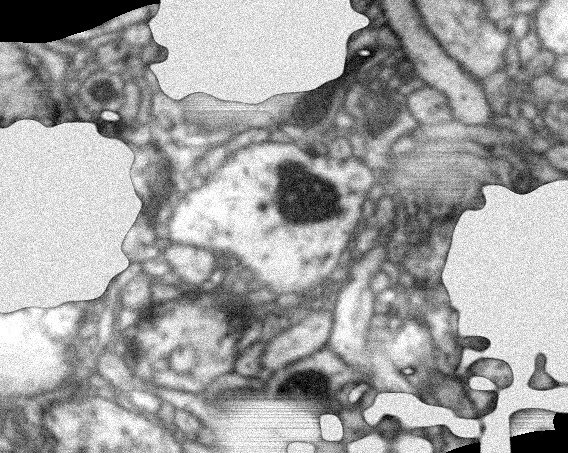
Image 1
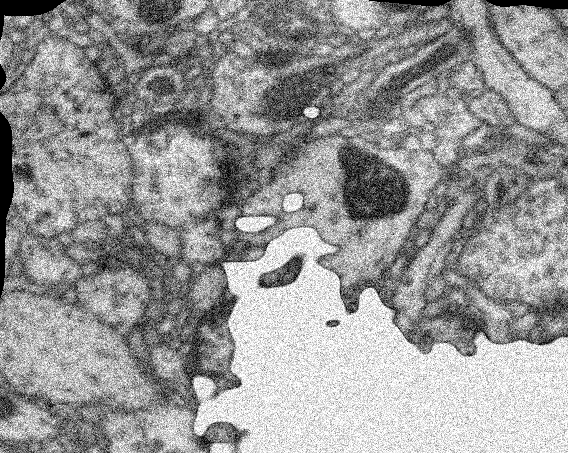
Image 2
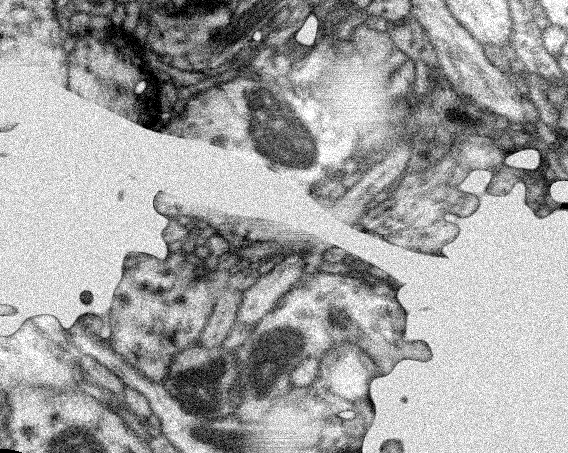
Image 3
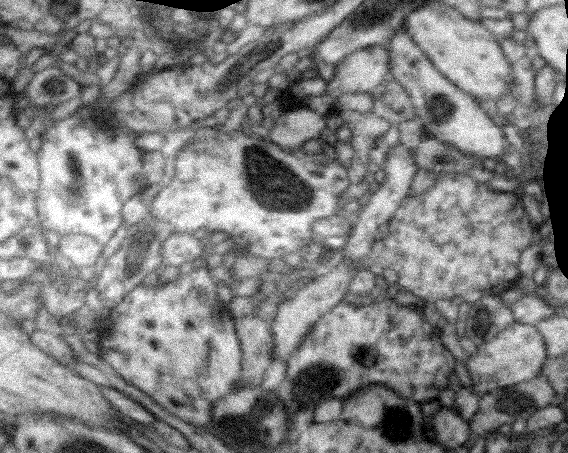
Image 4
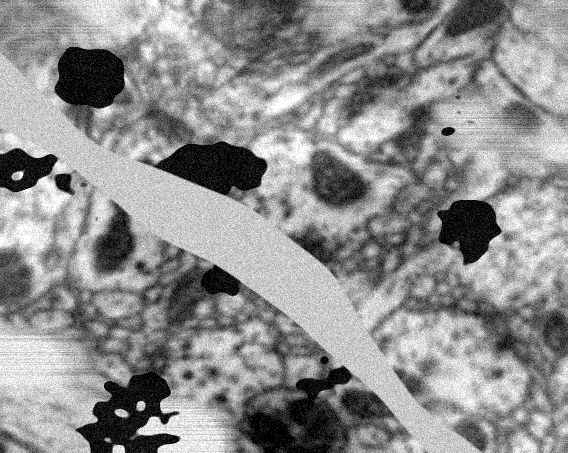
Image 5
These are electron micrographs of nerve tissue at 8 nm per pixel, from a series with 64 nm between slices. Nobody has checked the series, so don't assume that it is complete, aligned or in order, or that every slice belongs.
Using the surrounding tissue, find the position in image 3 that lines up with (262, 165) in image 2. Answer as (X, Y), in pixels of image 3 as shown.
(181, 99)

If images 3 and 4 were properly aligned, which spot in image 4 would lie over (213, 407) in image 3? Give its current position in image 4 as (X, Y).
(256, 441)

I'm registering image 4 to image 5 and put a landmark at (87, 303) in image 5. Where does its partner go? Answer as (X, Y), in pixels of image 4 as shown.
(58, 250)

